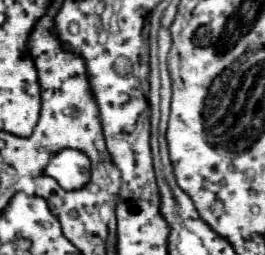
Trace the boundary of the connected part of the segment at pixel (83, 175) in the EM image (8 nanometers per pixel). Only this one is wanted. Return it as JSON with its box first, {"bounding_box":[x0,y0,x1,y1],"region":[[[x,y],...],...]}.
{"bounding_box":[54,148,90,190],"region":[[[70,148],[68,154],[62,154],[62,162],[56,162],[54,178],[64,190],[82,190],[90,182],[90,158]]]}

